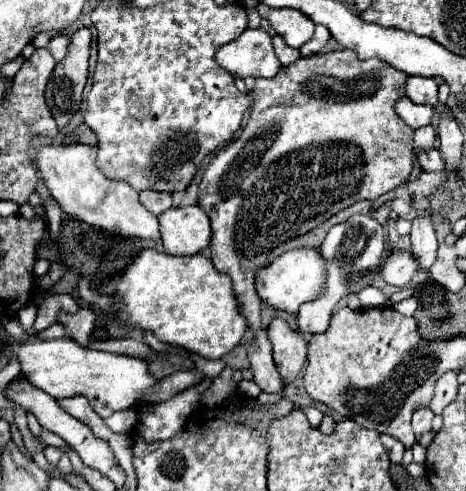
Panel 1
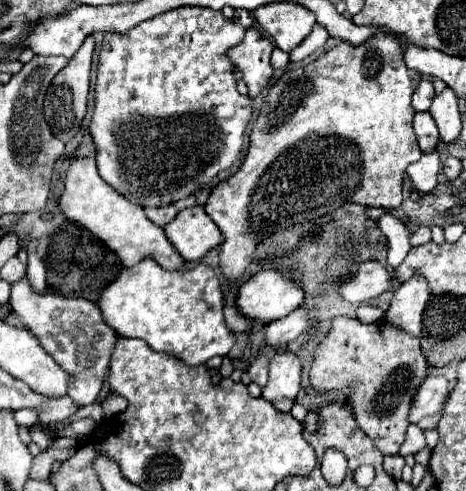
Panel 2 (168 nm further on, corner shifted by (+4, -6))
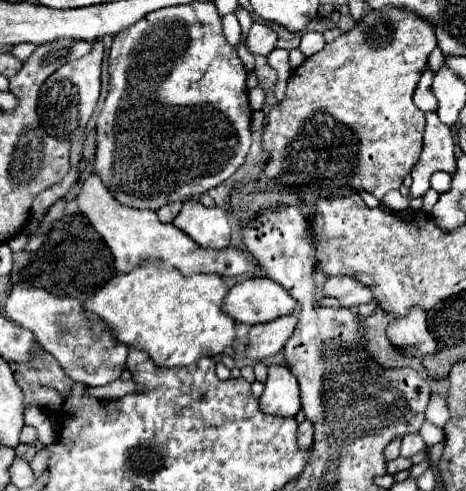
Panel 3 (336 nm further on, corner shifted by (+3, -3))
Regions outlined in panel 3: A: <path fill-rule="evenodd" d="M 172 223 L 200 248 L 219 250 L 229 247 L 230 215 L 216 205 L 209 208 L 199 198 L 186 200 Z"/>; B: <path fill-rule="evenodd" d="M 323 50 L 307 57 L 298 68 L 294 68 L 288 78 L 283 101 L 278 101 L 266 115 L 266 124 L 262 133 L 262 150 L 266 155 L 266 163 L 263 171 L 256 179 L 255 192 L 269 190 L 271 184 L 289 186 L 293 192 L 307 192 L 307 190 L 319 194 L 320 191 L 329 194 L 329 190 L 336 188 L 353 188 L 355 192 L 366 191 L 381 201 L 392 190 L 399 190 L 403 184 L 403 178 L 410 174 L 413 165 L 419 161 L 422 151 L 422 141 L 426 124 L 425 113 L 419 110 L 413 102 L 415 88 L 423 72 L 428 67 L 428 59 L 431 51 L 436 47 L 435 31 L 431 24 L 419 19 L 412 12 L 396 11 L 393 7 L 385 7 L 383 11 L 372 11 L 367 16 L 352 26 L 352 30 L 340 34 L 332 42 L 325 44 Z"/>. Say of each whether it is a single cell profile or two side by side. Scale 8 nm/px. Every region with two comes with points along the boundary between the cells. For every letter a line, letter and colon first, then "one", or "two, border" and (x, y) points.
A: one
B: one

